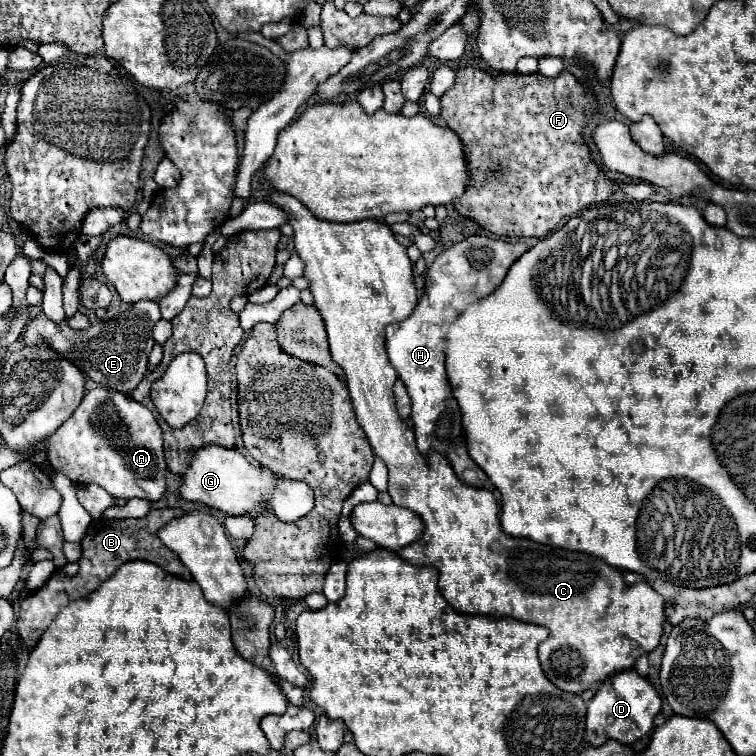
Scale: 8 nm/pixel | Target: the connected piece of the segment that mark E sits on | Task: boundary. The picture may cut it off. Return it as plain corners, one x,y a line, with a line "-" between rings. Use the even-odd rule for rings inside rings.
136,302
112,320
92,322
86,330
72,330
68,322
52,322
48,316
38,314
26,324
22,332
22,346
48,344
56,354
76,364
90,380
102,384
104,388
130,394
148,372
148,354
154,346
152,326
160,320
160,308
156,302

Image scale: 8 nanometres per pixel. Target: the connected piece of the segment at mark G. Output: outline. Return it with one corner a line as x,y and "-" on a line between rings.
214,444
202,448
192,458
192,464
182,478
180,496
184,500
202,502
210,508
222,510
228,516
244,516
252,510
272,510
282,522
294,522
308,514
314,506
314,490
308,484
274,476
272,470
248,462
238,450

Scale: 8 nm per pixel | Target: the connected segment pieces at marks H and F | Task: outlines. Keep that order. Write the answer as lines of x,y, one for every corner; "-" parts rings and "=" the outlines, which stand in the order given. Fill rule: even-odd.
478,234
478,236
468,236
462,242
454,244
452,248
444,250
428,268
426,272
426,290
424,296
420,298
418,306
414,308
414,312
398,322
398,324
390,324
386,328
386,350
390,356
392,366
396,368
400,380
404,382
410,398
412,398
412,420
414,420
414,432
416,432
416,444
418,450
422,454
436,450
440,454
446,454
446,448
450,446
450,442
460,436
462,432
462,416
460,416
460,406
456,402
456,398
452,396
452,388
446,376
446,328
450,326
448,322
452,322
458,314
462,314
472,302
478,302
482,298
486,298
488,294
492,294
500,282
504,280
508,268
528,250
526,242
504,242
500,238
492,238
486,234
=
466,66
458,70
456,84
440,98
440,104
440,116
464,142
466,160
474,176
454,206
462,216
476,220
482,228
510,238
546,238
566,216
606,202
614,192
614,182
594,164
582,136
586,120
596,110
596,100
584,92
570,72
564,70
556,78
508,73
500,73
495,78
488,72

